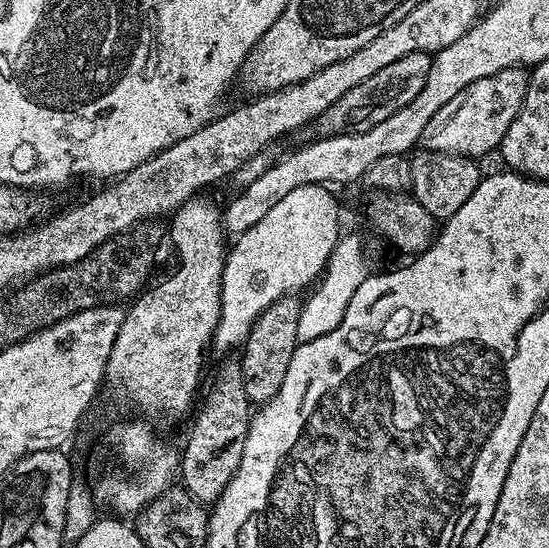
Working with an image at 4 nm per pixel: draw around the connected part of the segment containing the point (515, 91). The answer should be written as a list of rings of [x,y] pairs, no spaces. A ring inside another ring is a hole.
[[[524,69],[500,70],[495,76],[487,76],[483,80],[475,80],[459,96],[447,100],[427,128],[423,128],[420,140],[422,147],[429,152],[439,154],[461,154],[463,157],[480,159],[480,154],[489,154],[498,149],[515,116],[519,116],[525,93],[529,87],[530,75]]]

